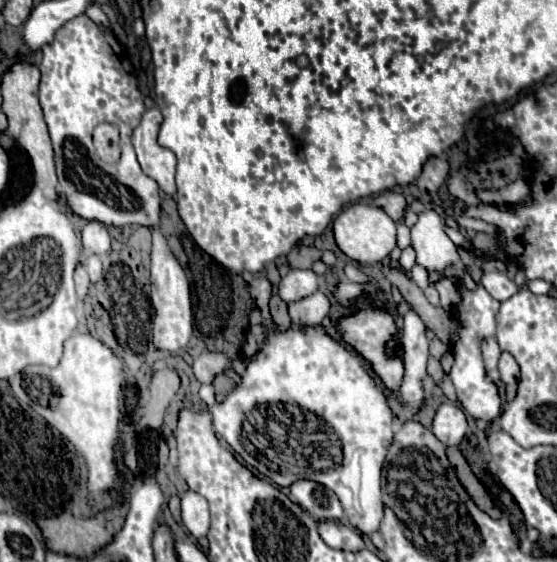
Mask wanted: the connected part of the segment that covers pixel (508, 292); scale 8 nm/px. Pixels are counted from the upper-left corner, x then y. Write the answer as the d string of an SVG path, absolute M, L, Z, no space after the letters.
M483 271L483 279L481 285L489 291L491 297L495 297L497 301L507 301L509 297L513 297L519 289L517 285L501 271Z

